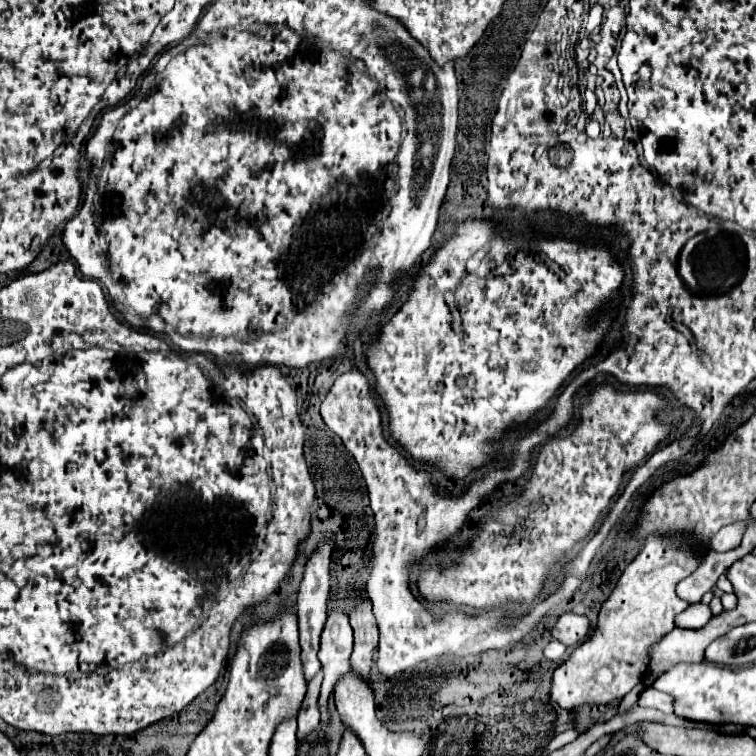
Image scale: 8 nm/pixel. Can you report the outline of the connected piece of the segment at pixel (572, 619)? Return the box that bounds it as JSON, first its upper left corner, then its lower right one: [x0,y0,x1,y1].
[551,613,589,647]

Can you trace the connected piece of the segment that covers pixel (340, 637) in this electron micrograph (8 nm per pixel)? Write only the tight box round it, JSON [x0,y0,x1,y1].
[319,611,353,723]

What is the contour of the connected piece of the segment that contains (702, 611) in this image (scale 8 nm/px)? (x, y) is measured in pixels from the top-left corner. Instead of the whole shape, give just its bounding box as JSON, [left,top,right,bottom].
[675,603,713,627]

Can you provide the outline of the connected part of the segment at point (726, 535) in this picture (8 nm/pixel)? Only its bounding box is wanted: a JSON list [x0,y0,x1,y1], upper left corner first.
[711,523,745,551]

